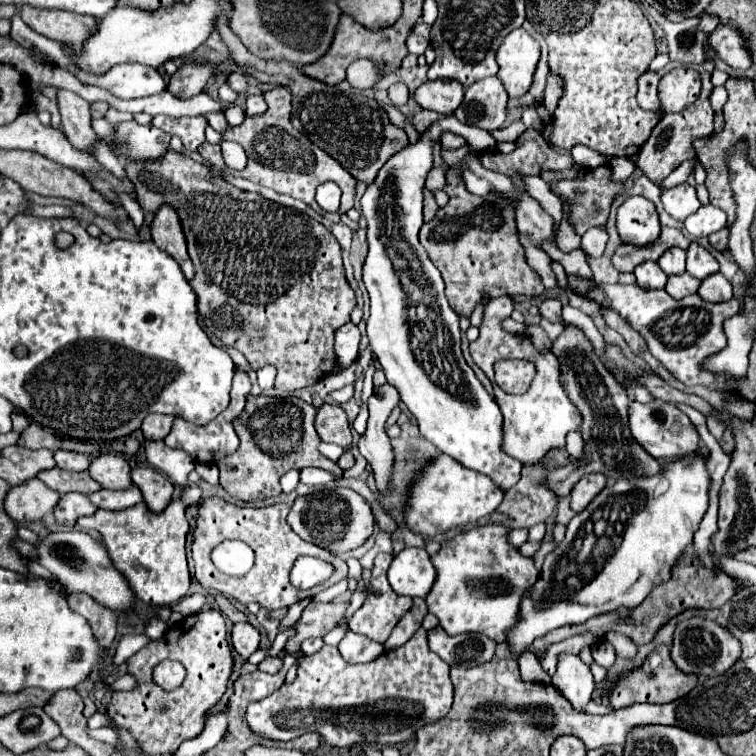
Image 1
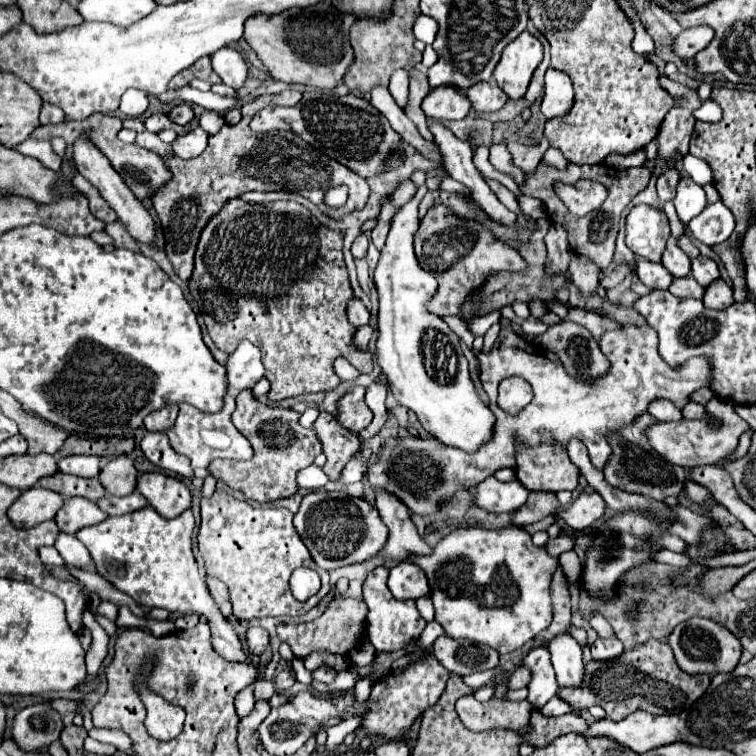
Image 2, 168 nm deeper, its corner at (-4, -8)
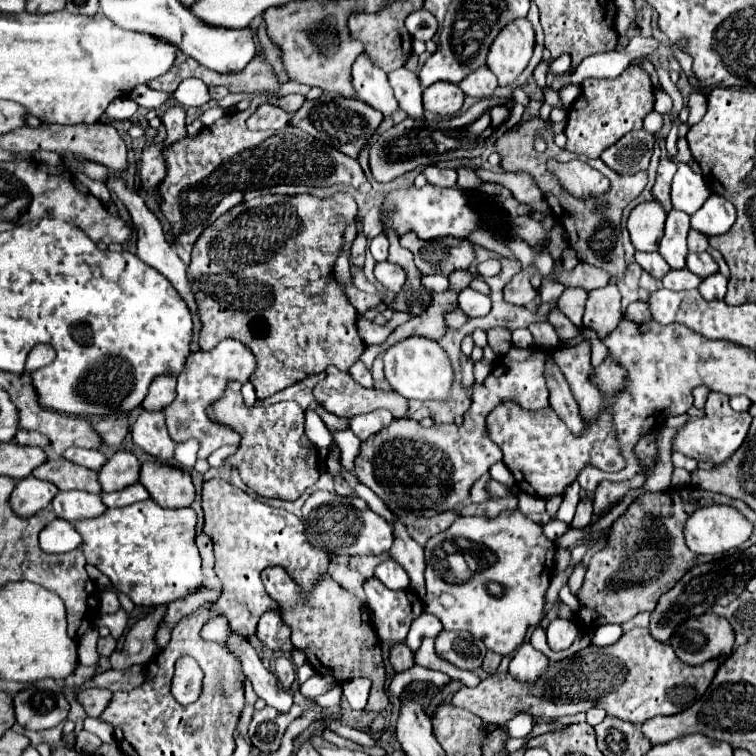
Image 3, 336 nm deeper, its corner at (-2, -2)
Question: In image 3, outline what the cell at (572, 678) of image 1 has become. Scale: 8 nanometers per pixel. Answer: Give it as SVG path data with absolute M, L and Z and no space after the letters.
M555 619L547 627L547 643L551 651L559 653L563 649L569 649L571 643L577 637L577 625L571 619Z

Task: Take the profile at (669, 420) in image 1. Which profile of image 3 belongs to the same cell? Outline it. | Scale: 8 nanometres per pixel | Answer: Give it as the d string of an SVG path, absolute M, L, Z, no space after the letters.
M709 393L705 403L705 417L691 417L673 439L673 451L679 451L691 459L697 461L711 461L711 463L723 463L727 457L731 457L739 445L743 443L747 431L751 425L749 413L737 413L729 407L729 397L721 393Z

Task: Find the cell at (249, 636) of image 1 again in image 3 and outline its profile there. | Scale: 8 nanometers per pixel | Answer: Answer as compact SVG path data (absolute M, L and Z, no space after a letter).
M273 611L265 613L259 619L259 625L257 625L257 633L255 635L257 635L257 639L265 647L269 647L273 651L277 651L277 649L279 651L291 651L293 649L293 645L289 641L291 631L289 631L287 625L283 625L279 613L273 613Z

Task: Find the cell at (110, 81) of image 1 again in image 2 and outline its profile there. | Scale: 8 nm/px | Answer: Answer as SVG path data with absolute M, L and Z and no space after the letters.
M129 89L129 91L125 91L123 97L121 97L119 111L121 111L123 115L127 115L127 117L139 117L139 115L145 113L147 105L149 105L149 97L147 97L147 93Z

